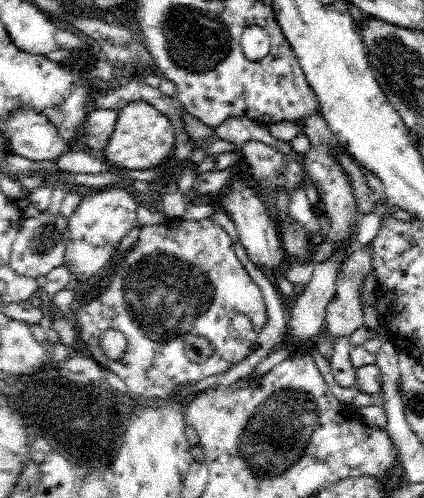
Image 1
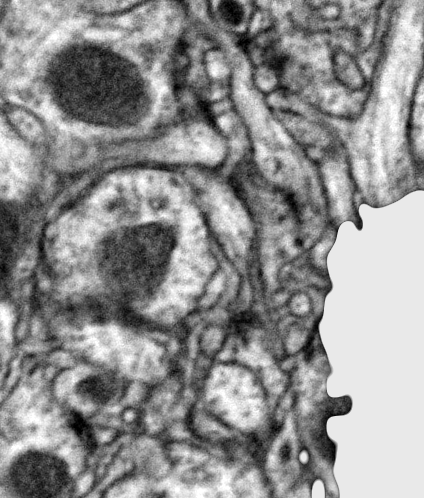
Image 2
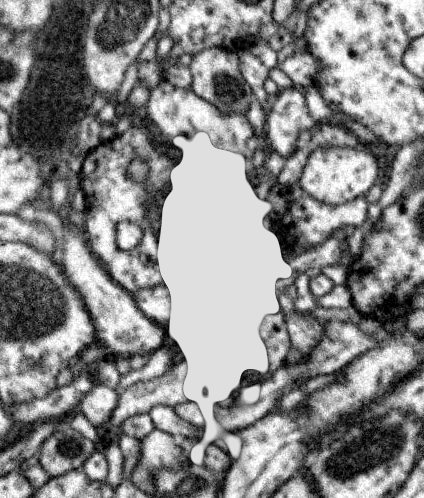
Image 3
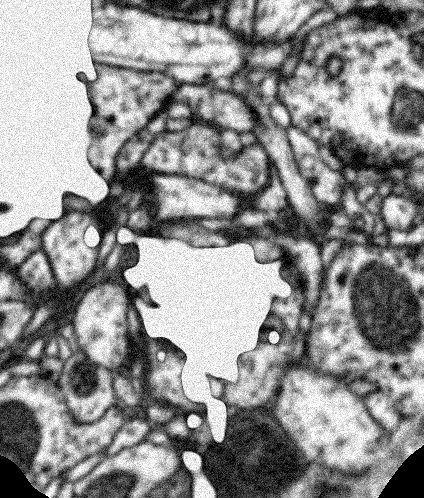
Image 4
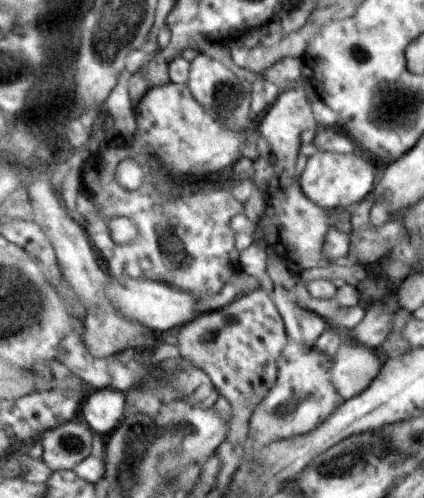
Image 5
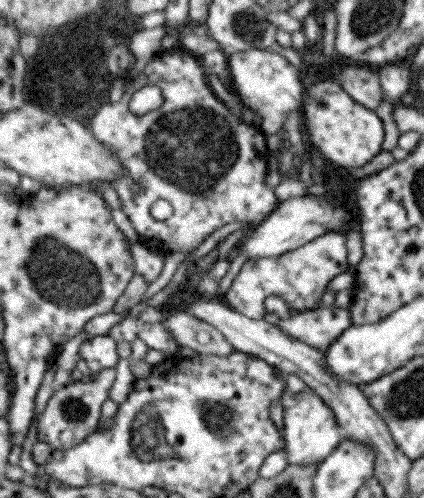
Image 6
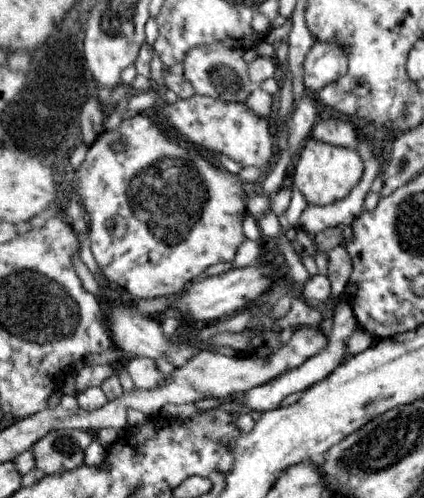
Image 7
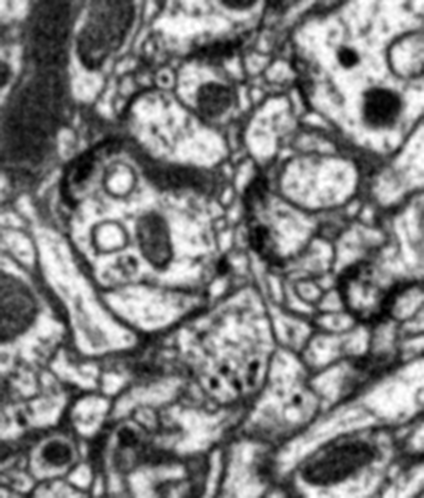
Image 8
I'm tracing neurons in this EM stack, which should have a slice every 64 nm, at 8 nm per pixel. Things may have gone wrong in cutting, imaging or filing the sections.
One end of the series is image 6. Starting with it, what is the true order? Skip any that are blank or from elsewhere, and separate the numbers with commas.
6, 4, 1, 7, 2, 3, 8, 5

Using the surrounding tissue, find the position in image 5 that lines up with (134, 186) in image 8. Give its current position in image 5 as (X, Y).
(148, 181)

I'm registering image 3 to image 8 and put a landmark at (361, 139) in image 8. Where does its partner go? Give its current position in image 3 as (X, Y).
(376, 136)

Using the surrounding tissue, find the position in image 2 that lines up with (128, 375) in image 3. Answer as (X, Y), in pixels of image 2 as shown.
(223, 106)

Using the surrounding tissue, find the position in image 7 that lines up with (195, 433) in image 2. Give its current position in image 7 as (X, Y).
(329, 119)

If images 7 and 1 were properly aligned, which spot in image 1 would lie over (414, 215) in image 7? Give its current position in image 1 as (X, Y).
(187, 47)

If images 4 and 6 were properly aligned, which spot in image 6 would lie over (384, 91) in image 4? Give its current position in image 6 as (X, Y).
(177, 442)

